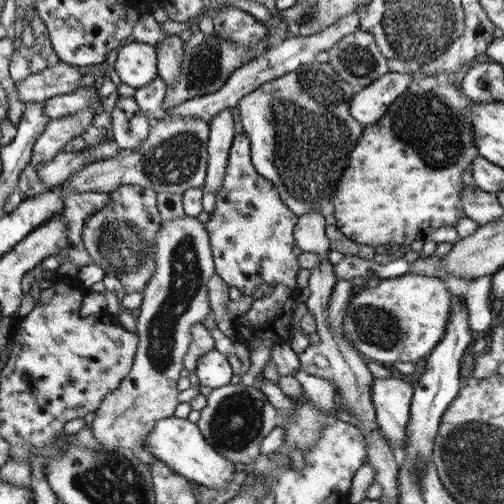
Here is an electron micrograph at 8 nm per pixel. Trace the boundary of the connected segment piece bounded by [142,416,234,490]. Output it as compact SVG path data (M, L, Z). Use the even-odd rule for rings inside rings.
M171 416L159 420L153 425L151 433L147 434L147 439L143 441L142 448L144 447L156 460L163 462L173 472L196 484L215 490L223 490L233 480L233 463L225 460L223 456L219 456L214 449L211 449L196 424L186 419Z

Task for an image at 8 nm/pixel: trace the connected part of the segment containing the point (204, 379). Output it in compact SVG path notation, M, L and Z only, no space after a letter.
M216 349L202 354L197 361L193 372L199 381L199 386L215 389L230 385L233 376L231 367L227 363L226 355Z

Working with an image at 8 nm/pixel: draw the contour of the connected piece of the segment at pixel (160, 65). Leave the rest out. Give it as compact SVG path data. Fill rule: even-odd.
M170 36L156 47L156 74L166 86L171 86L180 73L182 48L180 36Z

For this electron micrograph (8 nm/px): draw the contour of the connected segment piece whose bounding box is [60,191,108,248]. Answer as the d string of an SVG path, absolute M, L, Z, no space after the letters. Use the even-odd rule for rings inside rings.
M107 191L63 193L61 214L66 224L66 237L73 247L82 246L82 226L86 216L91 216L108 203Z

